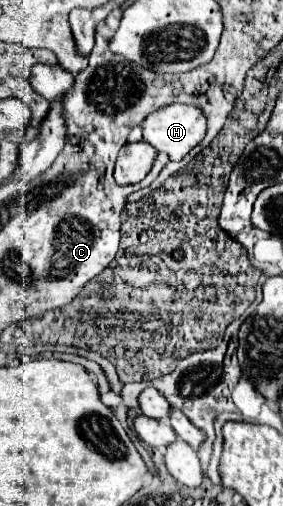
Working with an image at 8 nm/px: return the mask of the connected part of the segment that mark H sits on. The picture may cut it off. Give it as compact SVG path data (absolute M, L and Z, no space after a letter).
M173 103L173 105L165 105L165 107L157 109L155 113L149 113L145 117L145 121L141 123L141 127L143 127L143 139L151 147L155 147L159 153L165 153L171 161L181 161L205 137L207 119L205 119L203 111L193 105Z

